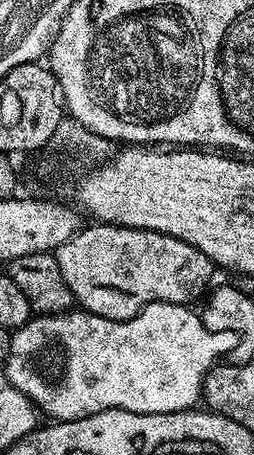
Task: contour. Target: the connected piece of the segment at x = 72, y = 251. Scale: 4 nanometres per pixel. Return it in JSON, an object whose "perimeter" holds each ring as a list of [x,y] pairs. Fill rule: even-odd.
{"perimeter":[[[93,222],[91,226],[81,226],[75,235],[71,235],[54,252],[56,264],[62,273],[64,284],[70,289],[73,300],[91,315],[107,319],[128,319],[151,303],[188,305],[204,286],[209,286],[214,264],[208,260],[206,253],[202,253],[194,245],[157,231],[119,227],[113,223]]]}

